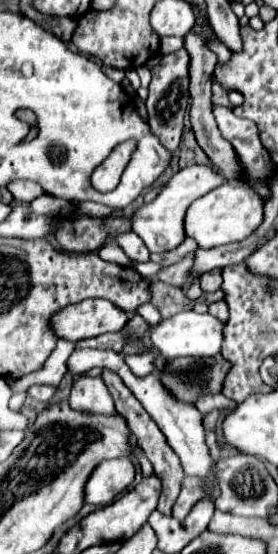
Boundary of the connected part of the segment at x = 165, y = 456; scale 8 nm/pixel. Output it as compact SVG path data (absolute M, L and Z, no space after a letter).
M104 371L102 375L108 391L112 393L114 397L114 403L116 403L116 411L126 419L130 431L138 437L138 445L140 449L144 451L144 455L152 461L154 465L154 473L162 479L162 495L160 495L160 501L158 501L158 511L160 513L166 513L166 515L172 515L172 505L180 493L180 483L184 479L184 471L182 471L182 465L180 465L180 459L178 455L170 449L170 445L166 443L166 437L162 437L162 431L158 429L158 425L154 425L152 417L146 413L146 409L142 409L142 403L138 403L138 399L130 393L130 389L126 389L124 381L112 373L112 371Z

